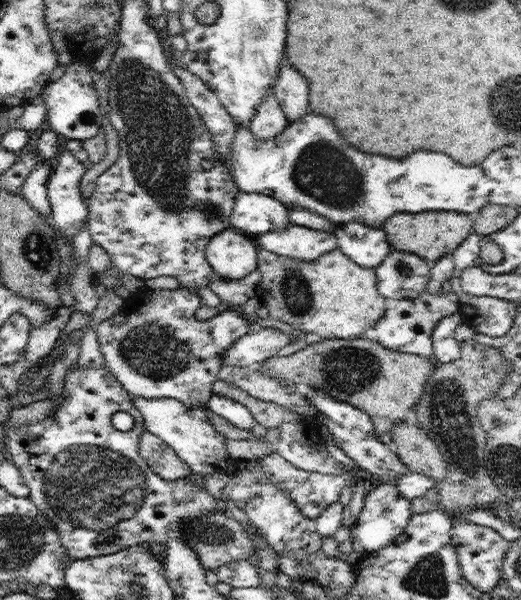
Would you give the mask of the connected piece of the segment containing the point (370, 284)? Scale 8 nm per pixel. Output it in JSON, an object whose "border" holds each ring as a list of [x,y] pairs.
{"border":[[[258,248],[256,270],[261,271],[257,296],[266,301],[268,316],[284,321],[284,323],[301,329],[303,332],[317,333],[322,338],[359,337],[362,335],[364,327],[378,323],[387,308],[387,298],[380,295],[378,291],[375,270],[357,265],[338,249],[320,256],[316,261],[308,262]]]}

